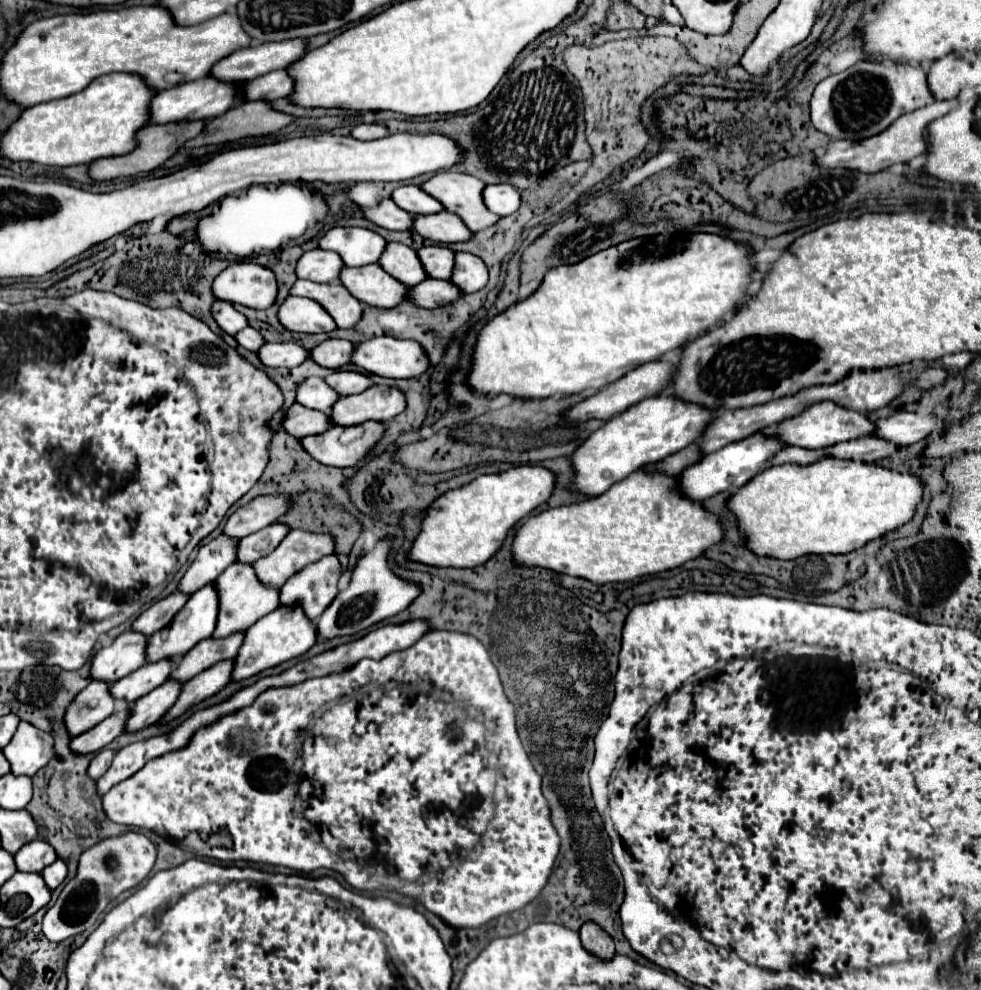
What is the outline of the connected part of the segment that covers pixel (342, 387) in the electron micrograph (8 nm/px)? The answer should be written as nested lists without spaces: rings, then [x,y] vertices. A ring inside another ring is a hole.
[[[337,370],[335,374],[327,376],[325,382],[335,388],[341,396],[351,396],[351,394],[359,394],[365,388],[369,388],[373,382],[367,374],[357,372],[357,370]]]

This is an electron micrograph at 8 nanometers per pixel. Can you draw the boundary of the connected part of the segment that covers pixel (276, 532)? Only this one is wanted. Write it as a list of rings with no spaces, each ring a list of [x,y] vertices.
[[[273,522],[273,524],[265,526],[265,528],[261,528],[259,532],[253,532],[249,536],[245,536],[245,540],[239,542],[237,560],[243,560],[243,562],[253,564],[261,556],[273,552],[279,546],[279,542],[287,536],[289,530],[291,530],[289,524]]]

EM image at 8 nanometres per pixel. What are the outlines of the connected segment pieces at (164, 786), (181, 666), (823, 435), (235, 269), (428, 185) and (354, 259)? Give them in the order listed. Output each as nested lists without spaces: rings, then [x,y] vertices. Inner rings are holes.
[[[431,630],[431,632],[427,632],[427,634],[425,634],[425,636],[421,636],[421,640],[419,640],[419,642],[417,642],[417,644],[413,644],[413,646],[411,646],[411,648],[405,648],[405,650],[399,650],[399,652],[391,652],[391,654],[389,654],[389,656],[385,656],[385,658],[381,658],[381,660],[369,660],[369,658],[365,658],[365,660],[359,660],[359,662],[357,662],[357,664],[353,664],[353,666],[351,666],[351,668],[345,668],[345,670],[343,670],[343,672],[331,672],[331,674],[327,674],[327,676],[323,676],[323,678],[309,678],[309,680],[307,680],[307,682],[305,682],[305,686],[303,686],[303,688],[301,688],[301,690],[299,690],[299,688],[295,688],[295,686],[293,686],[293,688],[291,688],[291,686],[289,686],[289,688],[287,688],[287,686],[279,686],[279,688],[267,688],[267,690],[265,690],[265,692],[263,692],[263,694],[259,694],[259,696],[257,696],[257,698],[255,698],[255,702],[253,702],[253,704],[251,704],[251,706],[245,706],[245,708],[241,708],[241,710],[235,710],[235,712],[231,712],[231,714],[225,714],[225,716],[221,716],[221,718],[219,718],[219,720],[215,720],[215,722],[211,722],[211,724],[207,724],[207,726],[203,726],[203,728],[199,728],[199,730],[197,730],[197,732],[195,732],[195,734],[193,734],[193,738],[191,738],[191,740],[189,740],[189,744],[187,744],[187,746],[183,746],[183,748],[179,748],[179,750],[173,750],[173,752],[167,752],[167,754],[163,754],[163,756],[157,756],[157,758],[153,758],[153,760],[149,760],[149,762],[147,762],[147,764],[145,764],[145,766],[143,766],[143,768],[141,768],[141,770],[139,770],[139,772],[135,772],[135,774],[133,774],[133,776],[131,776],[131,778],[127,778],[127,780],[123,780],[123,782],[119,782],[119,784],[117,784],[117,786],[113,786],[113,788],[111,788],[111,790],[109,790],[109,792],[107,792],[107,794],[105,794],[105,796],[103,796],[103,808],[105,808],[105,812],[107,812],[107,816],[109,816],[109,818],[111,818],[111,820],[113,820],[113,822],[117,822],[117,824],[125,824],[125,826],[137,826],[137,828],[143,828],[143,830],[151,830],[151,832],[155,832],[155,834],[159,834],[159,836],[165,836],[165,838],[169,838],[169,840],[173,840],[173,842],[177,842],[177,844],[179,844],[179,846],[181,846],[181,848],[183,848],[183,840],[185,840],[185,838],[187,838],[187,836],[191,836],[191,834],[197,834],[197,836],[201,836],[201,838],[199,838],[199,840],[203,840],[203,846],[199,846],[199,856],[207,856],[207,858],[215,858],[215,860],[223,860],[223,862],[235,862],[235,860],[245,860],[245,862],[261,862],[261,864],[271,864],[271,866],[285,866],[285,868],[293,868],[293,870],[297,870],[297,872],[305,872],[305,874],[307,874],[307,872],[315,872],[315,870],[319,870],[319,868],[327,868],[327,870],[335,870],[335,872],[339,872],[339,874],[341,874],[341,876],[345,876],[345,880],[347,880],[347,882],[349,882],[349,886],[353,886],[353,888],[357,888],[357,890],[367,890],[367,892],[371,892],[371,890],[383,890],[383,892],[397,892],[397,888],[401,888],[401,892],[403,892],[403,894],[405,894],[405,896],[409,896],[409,898],[411,898],[411,900],[413,900],[413,902],[417,902],[417,904],[421,904],[421,906],[423,906],[423,908],[425,908],[425,910],[429,910],[429,912],[431,912],[431,914],[435,914],[435,916],[439,916],[439,918],[441,918],[441,920],[443,920],[443,922],[447,922],[447,924],[449,924],[449,926],[453,926],[453,928],[479,928],[479,926],[485,926],[485,924],[487,924],[487,922],[491,922],[491,920],[495,920],[495,918],[499,918],[499,916],[505,916],[505,914],[511,914],[511,912],[515,912],[515,910],[521,910],[521,908],[523,908],[523,906],[527,906],[527,904],[529,904],[529,902],[533,902],[533,900],[535,900],[535,898],[537,898],[537,896],[539,896],[539,894],[541,894],[541,890],[543,890],[543,888],[545,888],[545,886],[547,886],[547,882],[549,882],[549,876],[551,876],[551,872],[553,872],[553,866],[555,866],[555,860],[557,860],[557,854],[559,854],[559,848],[561,848],[561,838],[559,838],[559,834],[557,834],[557,830],[555,830],[555,826],[553,826],[553,820],[551,820],[551,810],[549,810],[549,806],[547,806],[547,802],[545,802],[545,796],[543,796],[543,792],[541,792],[541,776],[539,776],[539,772],[537,772],[537,770],[535,770],[535,768],[533,768],[533,764],[531,764],[531,760],[529,760],[529,756],[527,756],[527,752],[525,752],[525,748],[523,748],[523,744],[521,744],[521,740],[519,740],[519,734],[517,734],[517,724],[515,724],[515,706],[513,706],[513,704],[511,704],[511,702],[509,702],[509,698],[507,698],[507,694],[505,694],[505,690],[503,690],[503,684],[501,684],[501,680],[499,680],[499,672],[497,672],[497,668],[495,668],[495,666],[493,666],[493,662],[491,662],[491,658],[489,658],[489,652],[487,652],[487,648],[485,648],[485,646],[483,646],[483,644],[481,644],[481,640],[477,640],[477,638],[475,638],[475,636],[471,636],[471,634],[465,634],[465,632],[451,632],[451,630]],[[453,698],[455,698],[455,700],[457,700],[457,702],[463,702],[463,704],[469,704],[469,706],[467,706],[467,708],[468,708],[468,713],[467,713],[467,708],[465,708],[465,712],[463,712],[463,714],[461,714],[461,710],[457,710],[457,708],[455,708],[455,706],[453,706]],[[311,722],[313,722],[313,726],[311,726],[311,728],[313,728],[313,730],[309,730],[309,736],[305,736],[305,738],[307,738],[307,742],[303,742],[303,744],[301,744],[301,746],[298,746],[298,745],[297,745],[297,744],[294,744],[294,743],[295,743],[295,740],[296,740],[296,737],[297,737],[297,736],[298,736],[298,734],[299,734],[299,733],[300,733],[300,732],[302,732],[302,731],[304,731],[304,730],[306,730],[306,729],[307,729],[307,728],[309,728],[309,724],[311,724]],[[487,756],[489,756],[489,762],[491,762],[491,764],[493,764],[493,766],[497,766],[497,768],[499,768],[499,772],[501,772],[501,774],[499,774],[499,778],[497,778],[497,768],[489,768],[489,762],[487,762]],[[298,757],[299,757],[299,758],[301,758],[301,760],[303,760],[303,766],[301,766],[301,772],[303,772],[303,776],[301,776],[301,780],[299,780],[299,782],[297,782],[297,780],[295,780],[295,778],[291,778],[291,770],[287,770],[287,768],[289,768],[289,766],[291,766],[291,762],[293,762],[293,761],[294,761],[294,760],[295,760],[295,759],[297,759],[297,758],[298,758]],[[453,852],[459,852],[459,854],[463,854],[463,852],[465,852],[465,854],[467,854],[467,856],[465,856],[465,858],[463,858],[463,862],[454,862],[454,863],[453,863],[453,862],[451,862],[451,854],[453,854]]]
[[[235,632],[235,634],[229,634],[229,636],[221,638],[221,640],[213,638],[213,636],[201,640],[197,644],[197,648],[191,648],[181,658],[181,662],[177,662],[177,666],[171,672],[171,678],[187,682],[197,672],[207,670],[209,666],[217,664],[219,660],[235,658],[239,648],[241,648],[241,644],[243,644],[243,640],[245,640],[245,632]]]
[[[825,400],[815,406],[809,406],[805,412],[801,412],[801,416],[795,416],[795,418],[789,418],[789,420],[777,424],[777,426],[765,428],[765,432],[773,432],[773,428],[777,428],[777,432],[781,432],[781,436],[785,436],[785,444],[789,444],[789,446],[819,450],[819,448],[835,446],[839,442],[871,436],[877,430],[877,424],[861,412],[855,412],[855,410],[849,410],[849,408],[843,408],[835,402]]]
[[[241,260],[229,264],[213,282],[213,294],[231,304],[265,310],[277,298],[277,278],[267,266]]]
[[[439,172],[423,184],[425,192],[441,200],[441,204],[445,204],[445,210],[459,214],[475,232],[489,228],[503,218],[491,212],[483,202],[485,186],[487,184],[483,180],[461,172]]]
[[[331,228],[319,246],[337,252],[347,266],[365,266],[381,258],[387,248],[387,240],[367,228]]]

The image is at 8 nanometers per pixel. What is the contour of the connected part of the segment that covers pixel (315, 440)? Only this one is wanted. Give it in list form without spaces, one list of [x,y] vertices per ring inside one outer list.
[[[365,422],[363,438],[347,442],[347,444],[341,442],[341,432],[345,430],[341,426],[335,426],[335,428],[331,426],[327,432],[317,434],[317,436],[305,436],[301,442],[303,442],[303,448],[321,464],[353,468],[353,466],[363,464],[369,458],[375,444],[385,434],[387,426],[389,422]]]

